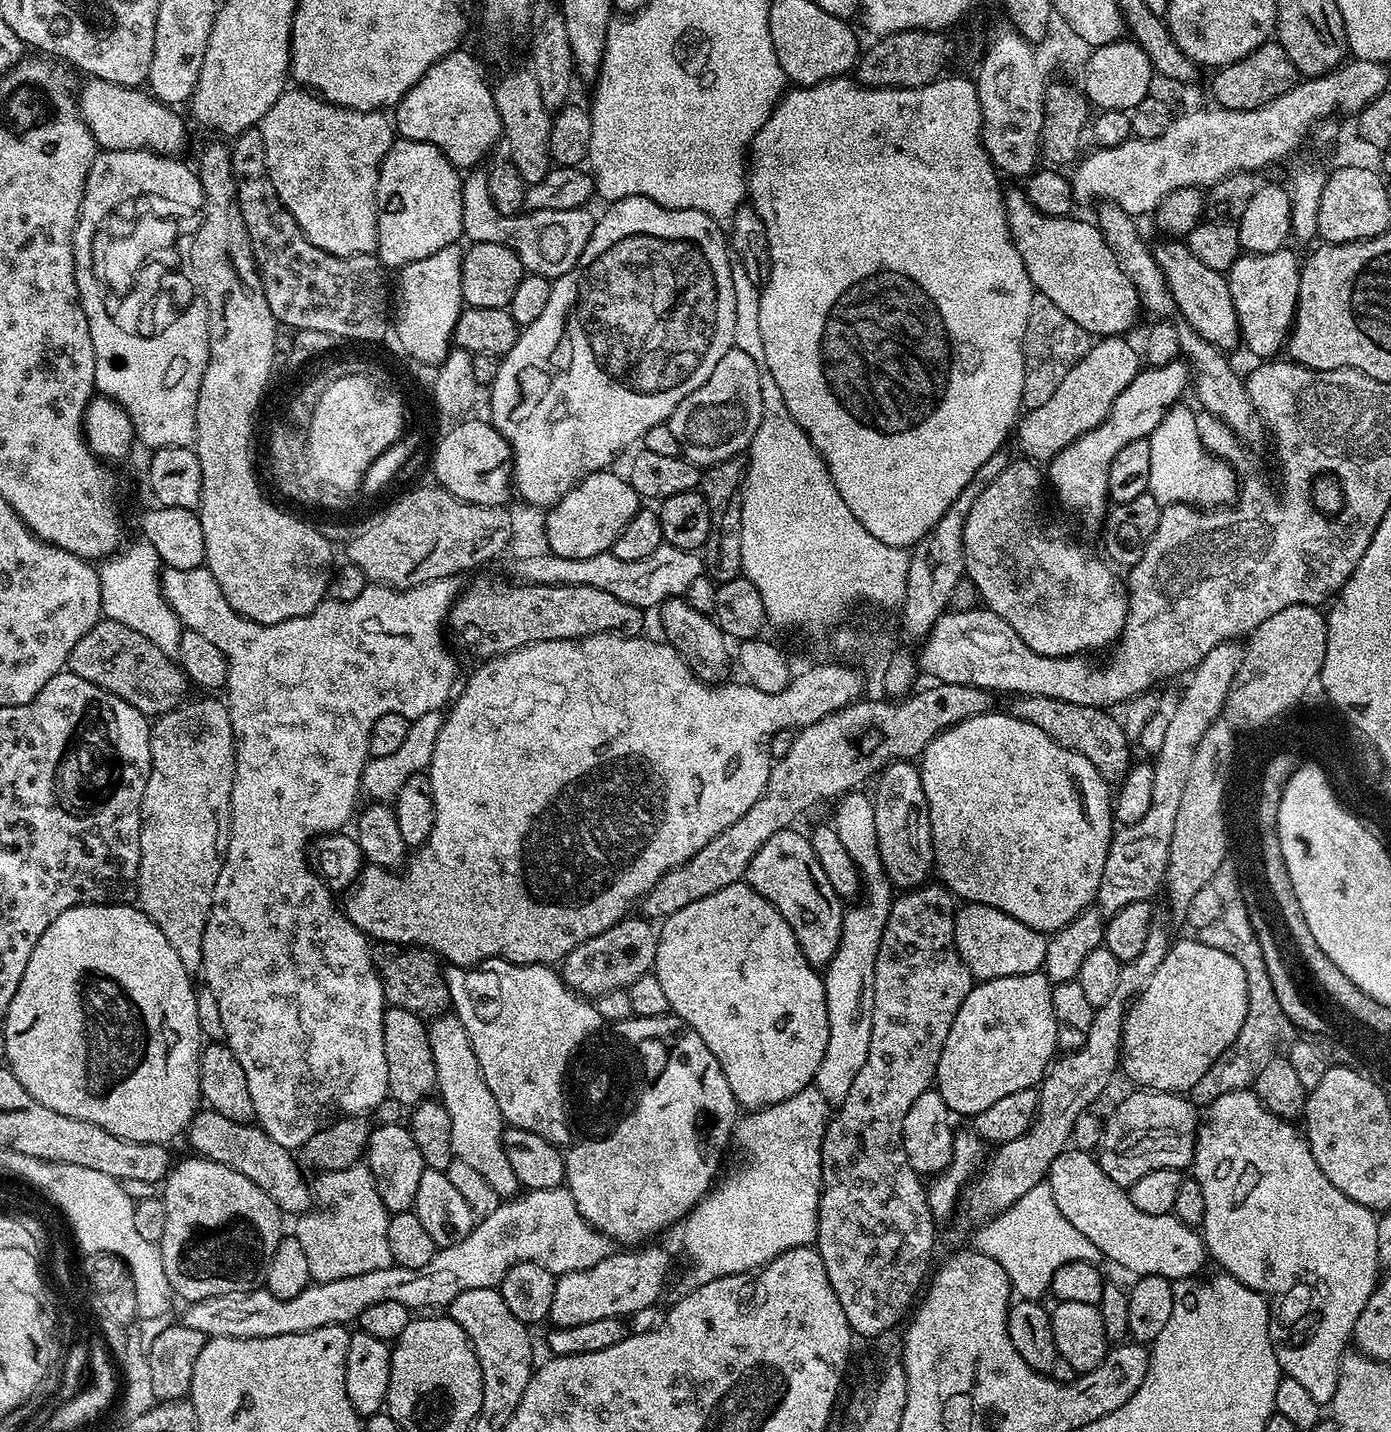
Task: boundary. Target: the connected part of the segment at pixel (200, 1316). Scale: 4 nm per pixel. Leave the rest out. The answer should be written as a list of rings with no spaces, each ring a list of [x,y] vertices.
[[[564,1186],[550,1190],[528,1190],[523,1194],[517,1194],[497,1203],[481,1220],[484,1221],[481,1224],[479,1221],[473,1227],[472,1232],[466,1234],[466,1238],[462,1238],[462,1242],[437,1250],[434,1258],[430,1258],[430,1262],[421,1268],[403,1268],[393,1264],[391,1268],[370,1270],[370,1274],[354,1274],[354,1278],[338,1278],[334,1282],[321,1284],[313,1282],[306,1290],[302,1290],[302,1294],[297,1294],[294,1298],[274,1298],[274,1294],[270,1294],[263,1286],[238,1294],[218,1294],[218,1298],[191,1301],[185,1307],[188,1309],[182,1316],[183,1323],[189,1324],[194,1330],[202,1330],[208,1338],[214,1336],[218,1338],[274,1338],[282,1334],[302,1334],[331,1324],[351,1325],[351,1320],[352,1323],[359,1321],[362,1310],[366,1310],[366,1306],[374,1306],[378,1302],[402,1302],[402,1306],[406,1306],[409,1310],[443,1309],[454,1298],[458,1298],[462,1290],[496,1288],[502,1282],[506,1270],[510,1270],[510,1266],[523,1260],[538,1262],[538,1266],[550,1270],[553,1276],[559,1278],[567,1272],[594,1266],[602,1262],[602,1258],[612,1255],[614,1251],[613,1240],[593,1228],[586,1218],[582,1218],[574,1198]]]

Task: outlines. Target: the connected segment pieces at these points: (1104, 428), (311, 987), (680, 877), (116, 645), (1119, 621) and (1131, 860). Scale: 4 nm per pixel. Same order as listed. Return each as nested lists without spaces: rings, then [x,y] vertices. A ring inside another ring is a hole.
[[[1177,358],[1169,364],[1157,364],[1141,370],[1114,398],[1110,414],[1094,430],[1082,434],[1070,446],[1046,464],[1046,480],[1052,483],[1056,496],[1064,508],[1069,508],[1088,528],[1099,529],[1103,525],[1110,507],[1108,483],[1110,482],[1110,462],[1118,455],[1122,446],[1135,440],[1147,440],[1162,418],[1181,399],[1183,392],[1190,388],[1190,369],[1183,359]]]
[[[207,566],[194,570],[174,570],[165,567],[160,572],[160,589],[164,591],[166,602],[174,610],[181,625],[187,631],[202,634],[202,638],[214,642],[214,646],[218,646],[218,650],[228,660],[226,703],[232,733],[236,736],[236,773],[232,787],[232,821],[228,849],[224,855],[222,874],[218,874],[218,882],[214,886],[212,909],[202,938],[200,966],[202,977],[204,976],[203,983],[213,992],[215,1001],[218,1002],[222,1025],[225,1027],[225,1041],[246,1074],[246,1086],[250,1086],[250,1100],[254,1102],[255,1123],[266,1135],[274,1138],[278,1146],[300,1150],[310,1138],[314,1138],[321,1126],[327,1125],[333,1118],[364,1116],[371,1108],[372,1111],[379,1109],[380,1105],[389,1099],[386,1046],[382,1042],[382,1018],[386,1003],[383,982],[372,960],[373,949],[370,947],[369,937],[365,936],[362,930],[358,930],[354,922],[350,922],[338,900],[336,904],[332,888],[320,873],[314,870],[311,863],[308,865],[309,848],[317,837],[339,833],[349,827],[357,811],[356,799],[361,799],[362,796],[360,775],[364,773],[365,763],[369,759],[368,735],[374,722],[378,722],[382,714],[402,714],[411,722],[422,714],[440,712],[453,699],[454,689],[457,687],[456,660],[452,657],[451,650],[444,645],[444,636],[446,640],[448,612],[462,591],[462,584],[456,578],[431,580],[413,588],[401,589],[390,588],[386,584],[369,583],[362,590],[362,594],[353,601],[326,598],[310,614],[295,616],[277,624],[259,624],[238,615],[230,606],[230,602],[226,602],[222,586],[214,582],[214,574],[210,574]]]
[[[939,682],[931,686],[933,688],[913,691],[895,702],[888,698],[861,698],[799,729],[789,753],[773,763],[766,790],[750,810],[742,814],[734,826],[726,826],[722,834],[706,842],[698,854],[680,867],[671,868],[660,878],[642,901],[643,915],[649,921],[660,922],[682,910],[682,906],[698,902],[698,898],[706,898],[726,886],[741,883],[754,854],[758,854],[758,850],[762,850],[762,846],[766,846],[766,842],[770,842],[770,838],[774,838],[782,828],[793,827],[797,823],[796,816],[812,804],[859,789],[864,786],[860,784],[868,779],[869,783],[894,760],[915,761],[924,755],[924,747],[939,732],[993,711],[994,696],[986,688]]]
[[[101,618],[85,636],[78,638],[74,650],[70,650],[66,668],[78,674],[78,678],[86,678],[86,682],[94,682],[94,686],[130,702],[130,706],[149,718],[180,707],[190,689],[188,677],[173,657],[158,650],[150,638],[142,638],[138,630],[107,618]]]
[[[1027,458],[1013,459],[974,502],[970,515],[966,517],[964,531],[967,579],[976,587],[979,599],[987,608],[1010,622],[1010,626],[1014,626],[1014,634],[1018,634],[1018,638],[1038,654],[1079,656],[1088,654],[1091,648],[1107,649],[1115,645],[1124,629],[1128,593],[1121,585],[1120,588],[1116,585],[1116,576],[1111,572],[1113,569],[1099,555],[1091,556],[1066,529],[1047,524],[1040,517],[1036,499],[1040,496],[1042,472],[1036,468],[1039,467]]]
[[[1228,641],[1219,644],[1193,669],[1189,682],[1182,692],[1169,722],[1160,750],[1154,754],[1154,789],[1150,810],[1138,818],[1138,822],[1117,827],[1112,834],[1112,845],[1106,854],[1106,866],[1102,866],[1102,882],[1096,891],[1095,907],[1105,917],[1113,916],[1130,902],[1151,901],[1156,891],[1161,891],[1170,858],[1170,838],[1174,838],[1174,818],[1178,818],[1179,803],[1190,775],[1195,751],[1209,726],[1220,716],[1226,694],[1233,684],[1234,674],[1241,660],[1241,647]],[[1218,659],[1218,674],[1214,675],[1214,660]]]

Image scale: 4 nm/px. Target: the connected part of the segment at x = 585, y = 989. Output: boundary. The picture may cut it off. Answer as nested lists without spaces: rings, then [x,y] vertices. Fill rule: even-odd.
[[[628,916],[620,920],[610,930],[603,931],[602,934],[595,935],[594,938],[587,939],[586,942],[580,943],[566,957],[564,957],[560,973],[564,981],[567,982],[568,988],[576,991],[577,995],[586,998],[595,998],[604,993],[609,993],[614,989],[627,989],[630,983],[640,978],[642,974],[649,972],[655,965],[657,956],[657,942],[659,935],[655,927],[643,917]]]

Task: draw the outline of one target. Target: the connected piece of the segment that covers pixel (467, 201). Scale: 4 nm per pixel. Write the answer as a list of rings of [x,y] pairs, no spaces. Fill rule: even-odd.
[[[472,170],[462,180],[462,230],[473,244],[494,242],[512,248],[522,262],[525,273],[545,276],[554,281],[570,270],[582,258],[590,234],[594,234],[597,222],[587,207],[575,208],[572,212],[546,212],[543,214],[517,214],[503,216],[490,198],[488,174],[484,170]]]

